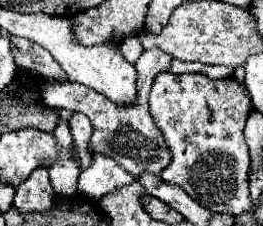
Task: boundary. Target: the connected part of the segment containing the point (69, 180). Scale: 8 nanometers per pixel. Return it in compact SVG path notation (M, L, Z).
M60 157L58 163L50 169L50 181L56 193L60 195L76 195L76 179L80 175L80 165L68 157Z

